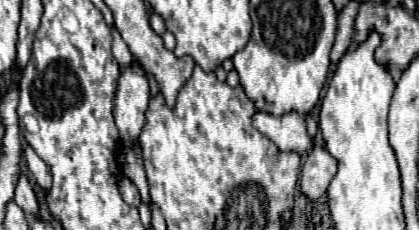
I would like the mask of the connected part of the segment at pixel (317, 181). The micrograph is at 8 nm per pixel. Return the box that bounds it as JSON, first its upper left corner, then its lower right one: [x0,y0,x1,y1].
[300,147,336,199]

